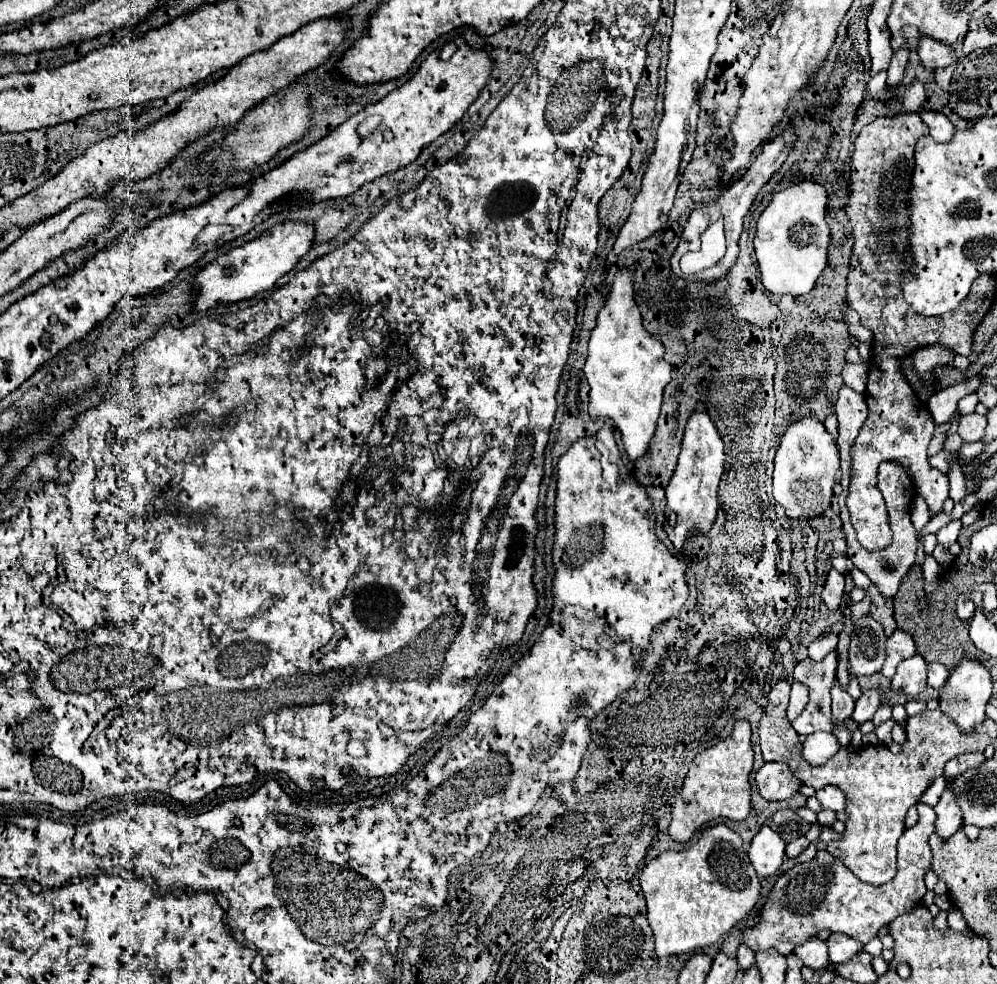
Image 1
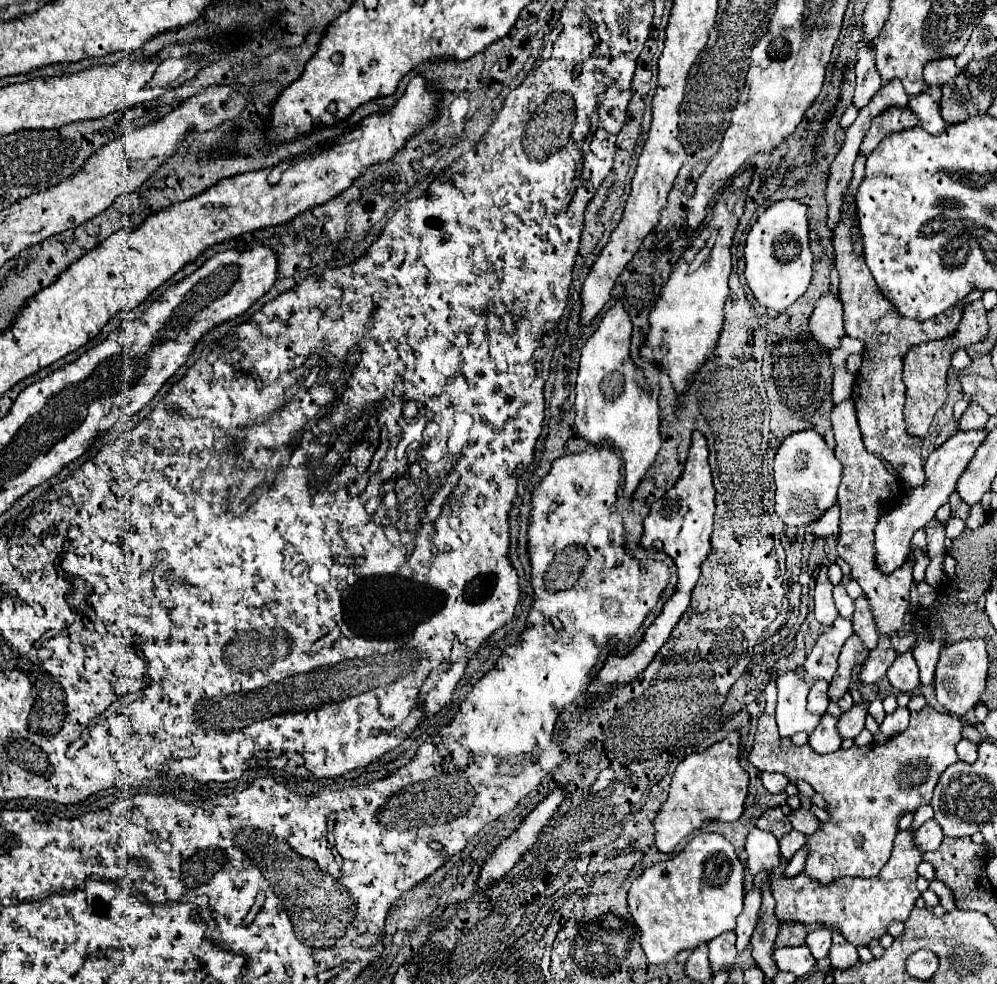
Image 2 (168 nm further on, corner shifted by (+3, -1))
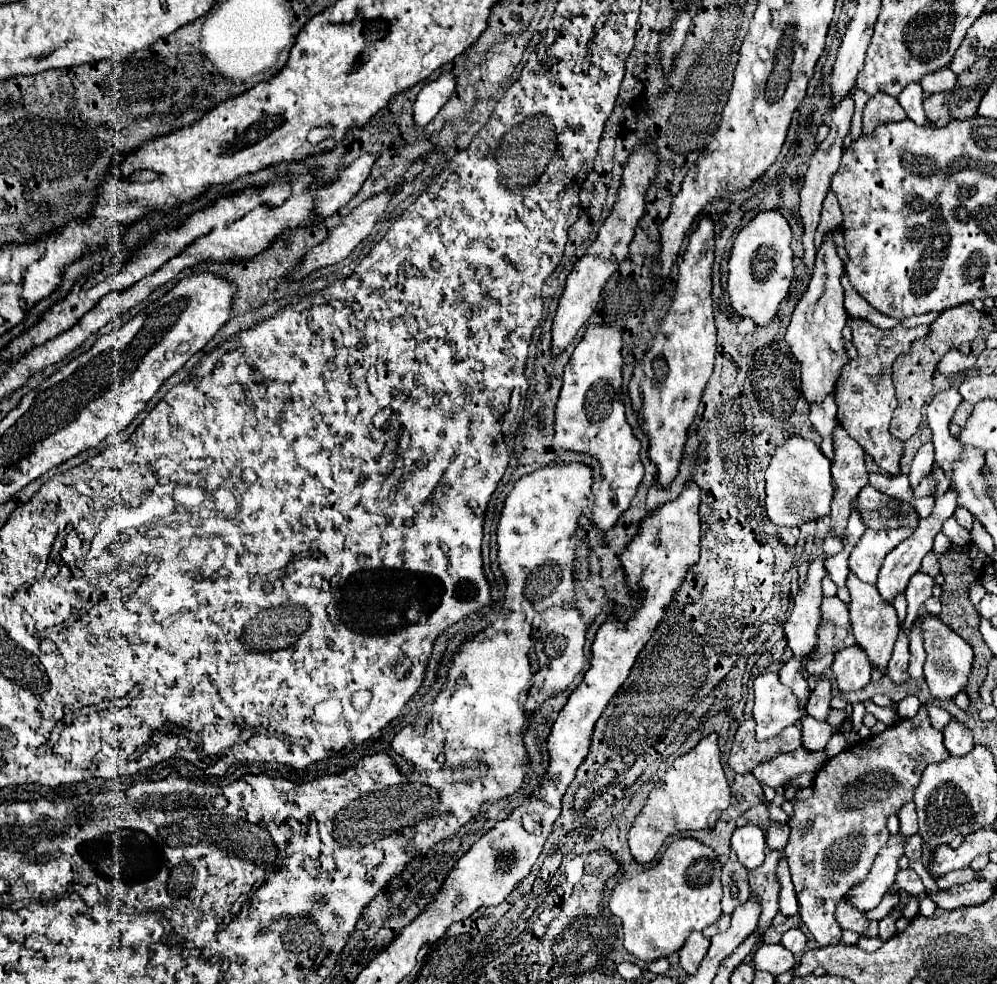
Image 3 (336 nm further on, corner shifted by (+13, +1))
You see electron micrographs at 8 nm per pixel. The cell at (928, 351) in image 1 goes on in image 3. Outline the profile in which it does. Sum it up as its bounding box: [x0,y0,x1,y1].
[890,303,980,441]

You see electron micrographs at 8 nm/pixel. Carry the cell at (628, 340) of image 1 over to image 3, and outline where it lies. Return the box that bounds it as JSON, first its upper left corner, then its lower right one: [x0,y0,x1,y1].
[554,325,644,529]

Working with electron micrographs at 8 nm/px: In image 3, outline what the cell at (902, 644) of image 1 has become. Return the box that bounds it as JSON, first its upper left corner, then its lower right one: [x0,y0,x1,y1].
[832,645,872,693]

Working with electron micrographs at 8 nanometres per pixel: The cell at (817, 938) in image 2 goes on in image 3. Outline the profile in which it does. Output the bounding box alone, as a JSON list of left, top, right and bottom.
[782,929,808,955]

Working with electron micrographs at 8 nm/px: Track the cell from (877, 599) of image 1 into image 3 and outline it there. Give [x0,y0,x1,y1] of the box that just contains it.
[806,597,856,675]

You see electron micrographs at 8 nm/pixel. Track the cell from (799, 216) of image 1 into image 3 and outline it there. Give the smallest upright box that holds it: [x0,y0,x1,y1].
[728,211,794,325]

